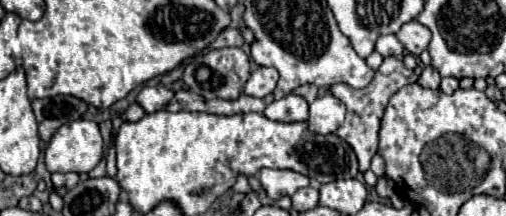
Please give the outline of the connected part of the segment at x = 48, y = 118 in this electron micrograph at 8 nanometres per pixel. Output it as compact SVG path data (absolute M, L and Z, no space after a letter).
M55 96L33 100L33 112L39 124L39 138L49 142L53 132L61 128L61 124L69 124L79 120L87 110L87 104L73 96Z

